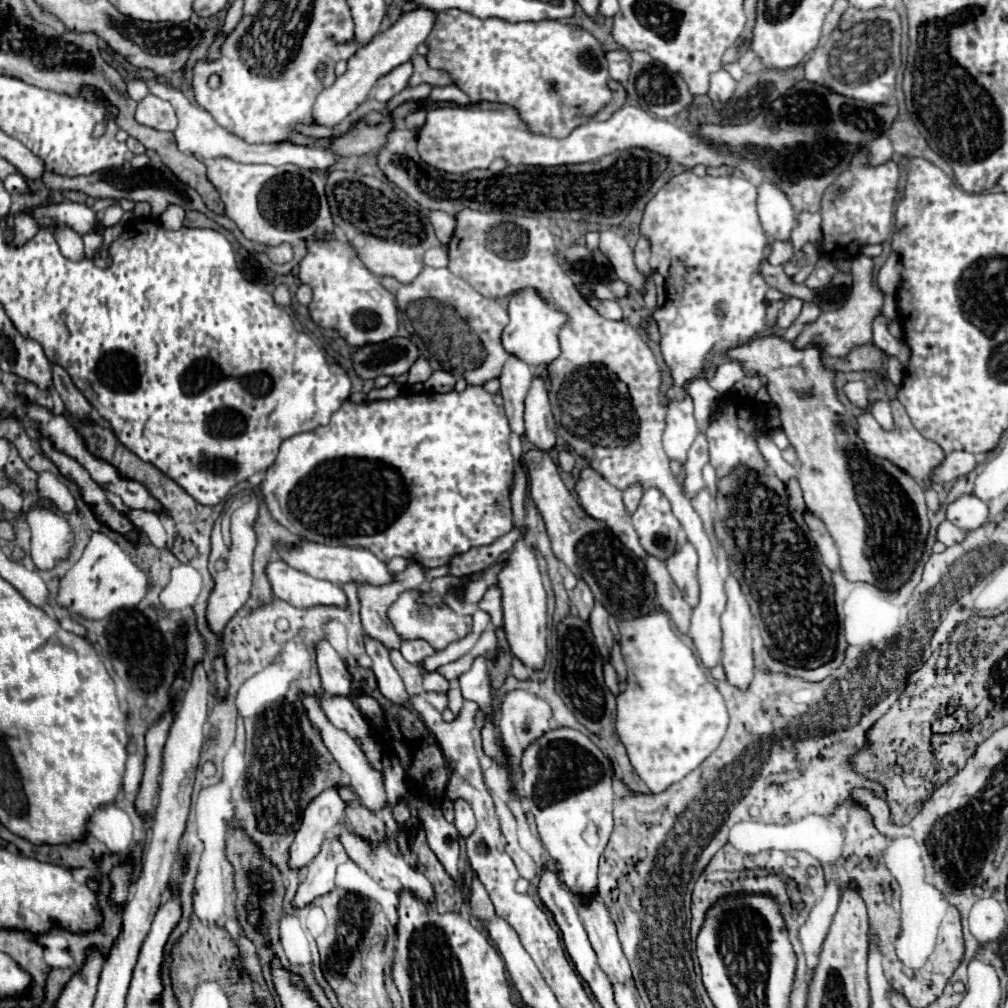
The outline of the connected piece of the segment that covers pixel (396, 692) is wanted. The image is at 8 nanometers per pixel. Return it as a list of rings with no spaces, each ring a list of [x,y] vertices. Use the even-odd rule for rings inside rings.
[[[364,634],[364,646],[366,646],[366,654],[372,658],[372,670],[378,678],[380,692],[392,702],[398,702],[398,704],[408,702],[410,696],[406,694],[404,684],[388,658],[388,648],[382,648],[378,640],[370,640],[370,636],[366,634]]]

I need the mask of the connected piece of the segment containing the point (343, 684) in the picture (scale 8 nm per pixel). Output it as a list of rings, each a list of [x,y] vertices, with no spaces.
[[[326,640],[316,642],[314,648],[316,648],[316,666],[318,666],[322,688],[328,694],[350,696],[352,676],[346,668],[346,662],[338,656],[338,652]]]

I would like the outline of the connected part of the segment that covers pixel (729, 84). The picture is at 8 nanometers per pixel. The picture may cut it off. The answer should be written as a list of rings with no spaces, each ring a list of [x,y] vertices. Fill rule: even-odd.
[[[718,70],[710,76],[708,96],[714,102],[726,102],[732,96],[734,88],[736,88],[736,80],[726,70]]]

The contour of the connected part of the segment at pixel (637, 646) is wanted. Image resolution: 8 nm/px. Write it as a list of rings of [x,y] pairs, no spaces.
[[[652,608],[646,616],[638,616],[638,620],[618,620],[618,628],[628,678],[626,690],[618,696],[616,730],[626,746],[634,770],[646,782],[650,792],[658,794],[670,784],[680,782],[718,748],[728,726],[728,712],[722,694],[698,662],[694,650],[686,646],[672,628],[668,612],[662,612],[662,608]]]

